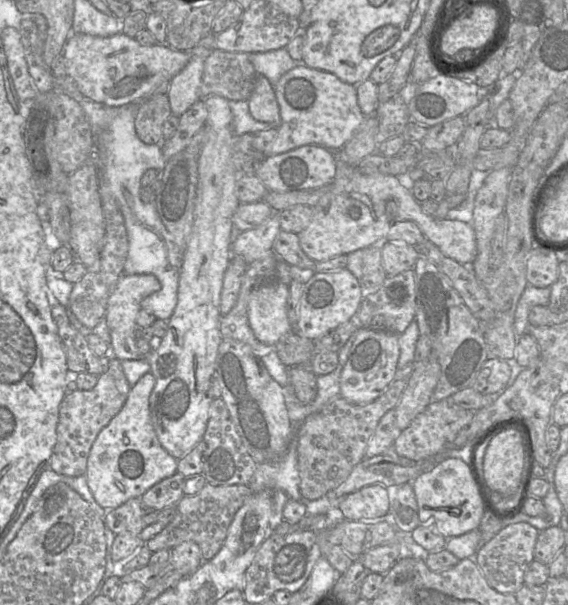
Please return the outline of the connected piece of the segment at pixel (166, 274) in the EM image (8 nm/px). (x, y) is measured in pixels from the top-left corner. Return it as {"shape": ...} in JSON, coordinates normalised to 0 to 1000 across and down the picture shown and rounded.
{"shape":[[[123,154],[136,165],[167,223],[167,235],[180,255],[176,302],[185,306],[208,334],[217,354],[227,412],[218,438],[218,453],[268,453],[283,476],[248,499],[248,509],[268,512],[276,527],[296,531],[312,504],[315,455],[322,417],[317,415],[278,354],[275,336],[254,336],[246,327],[248,294],[262,279],[287,283],[292,274],[283,240],[250,235],[238,213],[238,193],[246,170],[194,177],[169,170],[136,154]]]}

